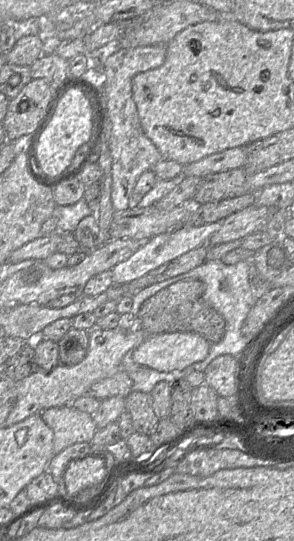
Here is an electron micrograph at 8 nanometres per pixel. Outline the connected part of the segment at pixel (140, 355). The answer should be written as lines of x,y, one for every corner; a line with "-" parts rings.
195,332
148,335
132,352
135,363
163,372
183,369
204,360
211,343

